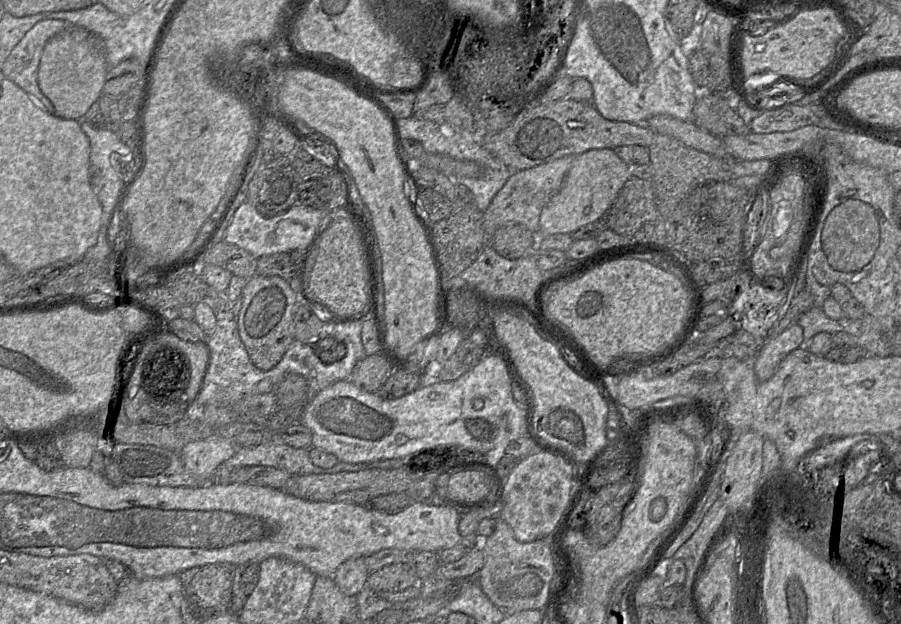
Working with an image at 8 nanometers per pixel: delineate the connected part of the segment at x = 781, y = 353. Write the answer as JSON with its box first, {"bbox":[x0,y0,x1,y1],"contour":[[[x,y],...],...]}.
{"bbox":[752,324,803,382],"contour":[[[791,324],[775,338],[768,338],[761,348],[756,348],[757,357],[752,358],[752,367],[759,382],[769,380],[777,371],[782,360],[802,344],[803,329]]]}

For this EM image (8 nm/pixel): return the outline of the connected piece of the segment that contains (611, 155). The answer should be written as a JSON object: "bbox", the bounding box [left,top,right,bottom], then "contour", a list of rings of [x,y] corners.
{"bbox":[538,149,630,236],"contour":[[[593,149],[574,157],[561,189],[544,206],[538,236],[572,234],[577,229],[599,221],[609,210],[630,178],[630,166],[613,149]]]}

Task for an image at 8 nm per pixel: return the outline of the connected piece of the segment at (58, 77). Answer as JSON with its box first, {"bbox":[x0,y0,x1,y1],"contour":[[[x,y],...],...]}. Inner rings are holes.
{"bbox":[37,26,108,119],"contour":[[[71,26],[46,43],[37,81],[42,93],[52,103],[54,115],[62,119],[79,119],[103,94],[107,72],[108,62],[102,40],[84,28]]]}

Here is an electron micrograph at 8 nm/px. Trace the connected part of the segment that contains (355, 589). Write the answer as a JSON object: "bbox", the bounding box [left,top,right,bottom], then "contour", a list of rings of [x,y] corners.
{"bbox":[333,557,369,596],"contour":[[[354,557],[343,562],[333,575],[334,582],[342,593],[357,596],[366,587],[369,571],[364,557]]]}

